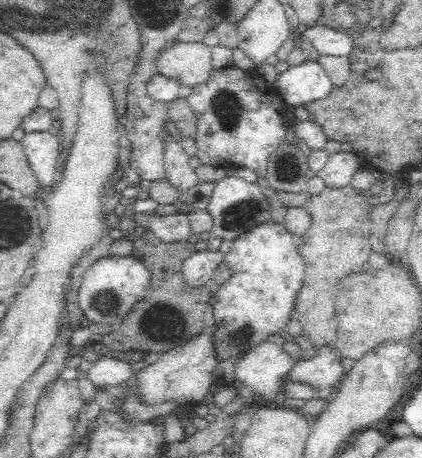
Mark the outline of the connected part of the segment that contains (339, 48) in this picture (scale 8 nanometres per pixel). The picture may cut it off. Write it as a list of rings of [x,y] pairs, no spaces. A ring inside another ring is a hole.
[[[311,26],[301,29],[302,40],[311,42],[320,55],[350,56],[353,39],[347,30],[336,27]]]

